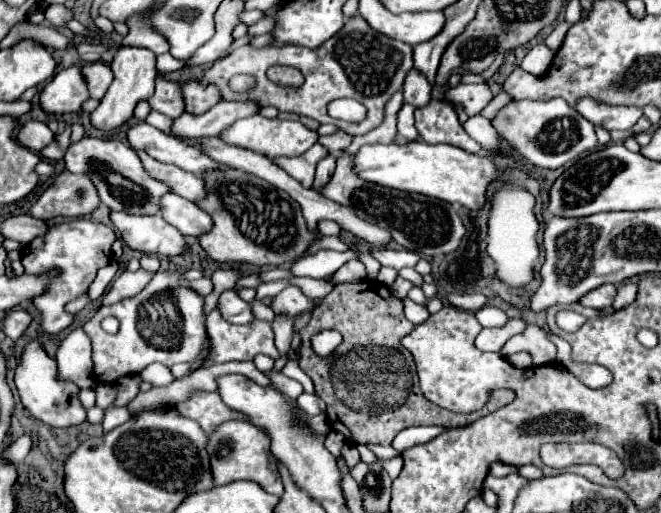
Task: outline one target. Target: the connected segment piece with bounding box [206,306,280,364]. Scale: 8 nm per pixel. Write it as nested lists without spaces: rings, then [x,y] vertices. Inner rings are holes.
[[[216,306],[206,318],[206,328],[212,340],[210,358],[216,364],[228,360],[252,360],[256,354],[266,354],[274,360],[280,358],[268,322],[258,320],[250,326],[234,326],[222,318],[220,308]]]

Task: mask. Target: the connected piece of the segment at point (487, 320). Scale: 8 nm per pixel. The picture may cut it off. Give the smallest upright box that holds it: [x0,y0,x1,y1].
[475,305,508,327]

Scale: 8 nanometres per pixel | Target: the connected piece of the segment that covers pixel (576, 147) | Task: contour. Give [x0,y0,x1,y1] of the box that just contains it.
[492,98,598,168]

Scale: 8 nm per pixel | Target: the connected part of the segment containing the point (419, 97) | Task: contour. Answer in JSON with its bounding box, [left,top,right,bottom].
[402,68,432,108]

